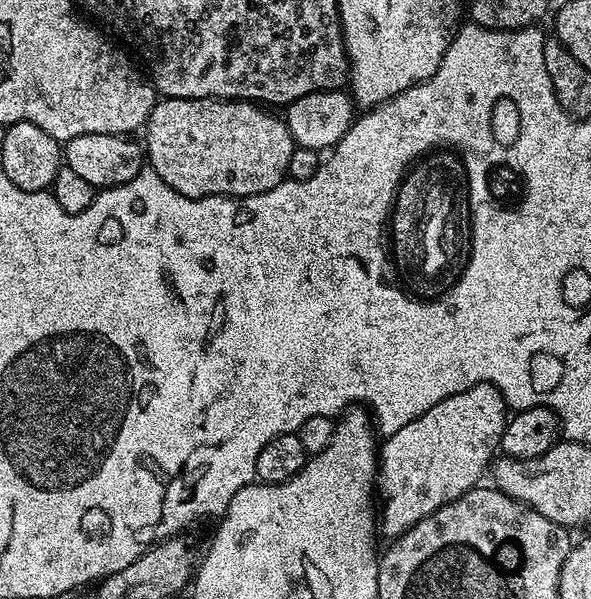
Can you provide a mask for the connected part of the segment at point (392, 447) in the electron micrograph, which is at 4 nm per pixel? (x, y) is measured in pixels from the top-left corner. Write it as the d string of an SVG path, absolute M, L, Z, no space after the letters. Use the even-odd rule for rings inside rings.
M475 384L430 406L426 414L402 426L398 434L387 437L378 448L378 500L382 505L378 512L379 531L383 535L385 532L388 538L401 536L422 522L422 518L434 514L442 506L477 487L497 455L504 426L510 419L509 412L504 395L493 384Z

